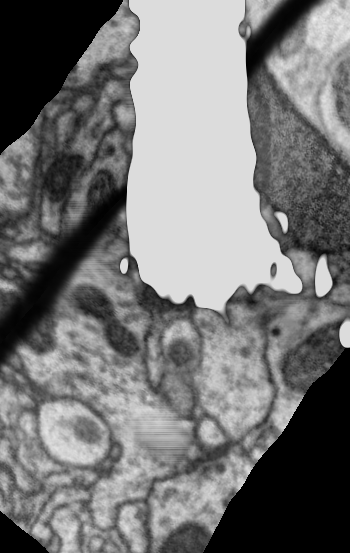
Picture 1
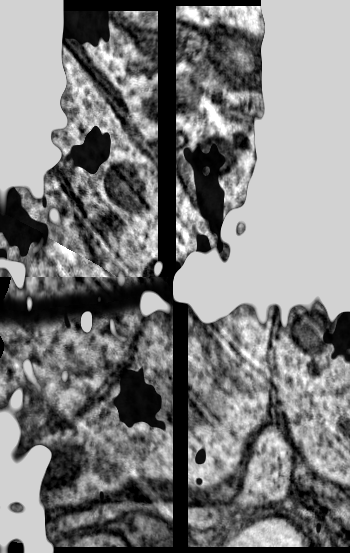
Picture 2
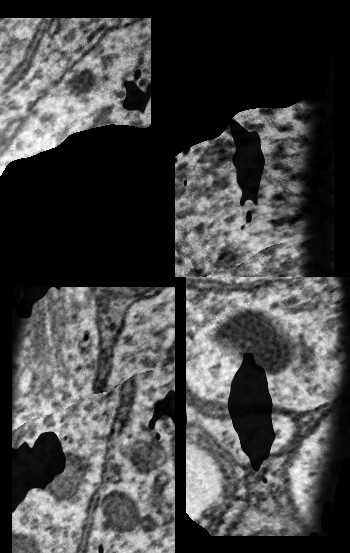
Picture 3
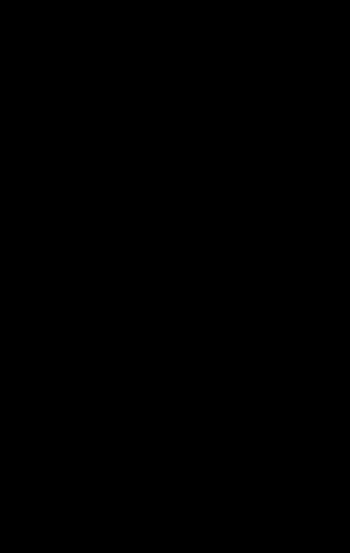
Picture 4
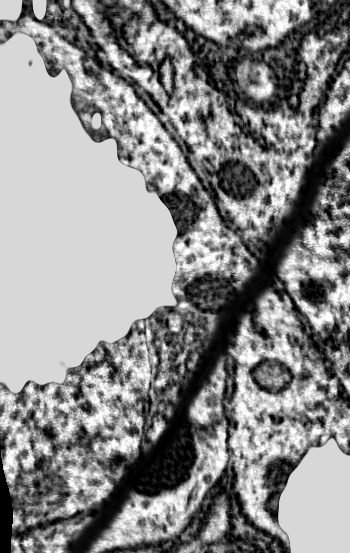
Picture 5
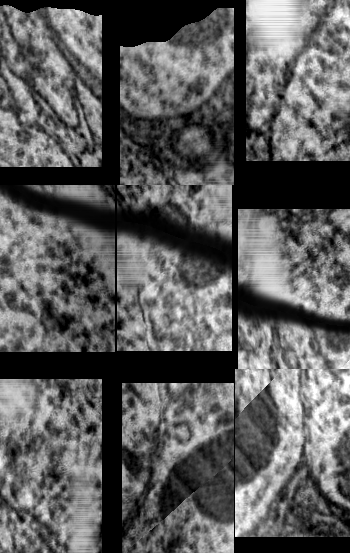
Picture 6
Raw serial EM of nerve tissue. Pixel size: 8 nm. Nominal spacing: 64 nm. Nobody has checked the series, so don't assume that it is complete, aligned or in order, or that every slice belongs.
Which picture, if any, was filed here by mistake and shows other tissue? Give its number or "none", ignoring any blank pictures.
1

